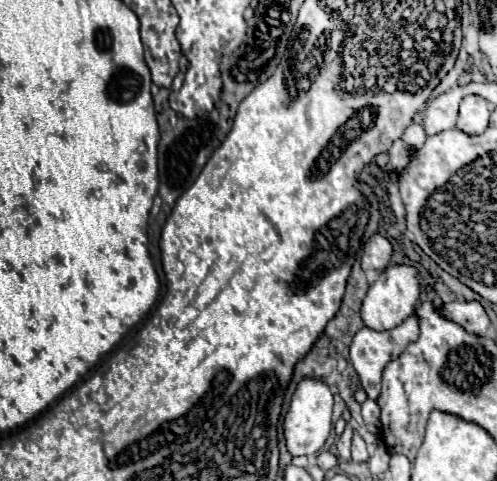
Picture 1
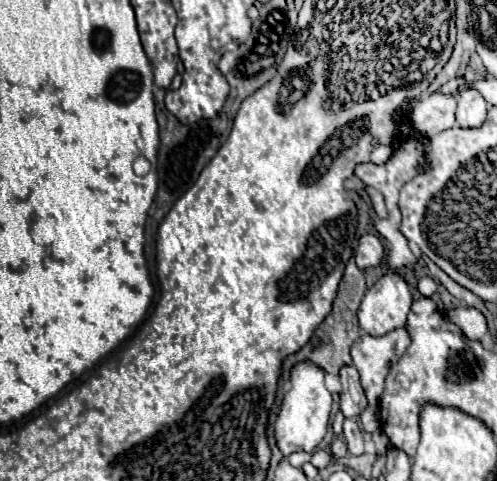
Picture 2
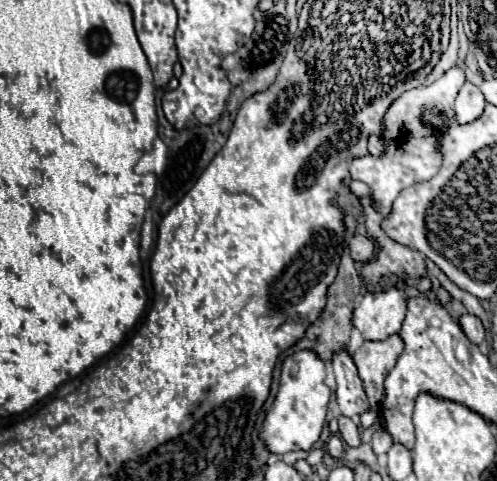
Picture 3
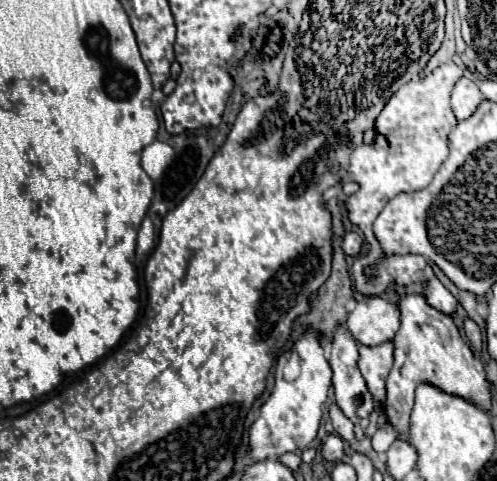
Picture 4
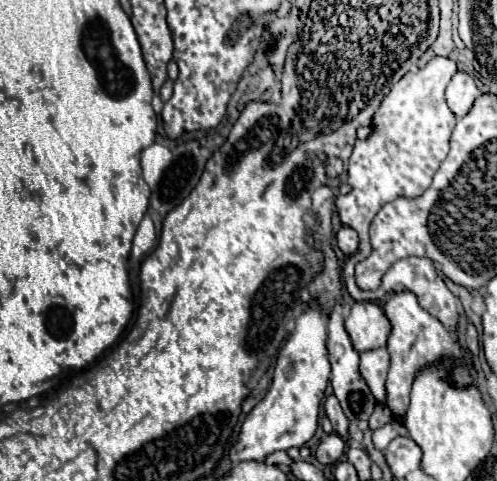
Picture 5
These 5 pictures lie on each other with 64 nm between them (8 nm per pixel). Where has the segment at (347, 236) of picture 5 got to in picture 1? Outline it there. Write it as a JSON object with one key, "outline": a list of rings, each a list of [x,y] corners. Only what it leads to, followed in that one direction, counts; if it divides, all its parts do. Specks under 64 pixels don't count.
{"outline":[[[376,234],[364,244],[364,254],[362,254],[362,268],[364,270],[378,270],[382,272],[392,258],[394,246],[388,238]]]}

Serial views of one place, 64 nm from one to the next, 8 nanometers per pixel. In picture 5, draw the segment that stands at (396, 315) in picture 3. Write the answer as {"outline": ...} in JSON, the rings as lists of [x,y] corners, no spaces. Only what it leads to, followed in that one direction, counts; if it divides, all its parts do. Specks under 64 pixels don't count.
{"outline":[[[354,302],[344,326],[358,352],[386,346],[388,332],[392,332],[392,324],[378,302]]]}

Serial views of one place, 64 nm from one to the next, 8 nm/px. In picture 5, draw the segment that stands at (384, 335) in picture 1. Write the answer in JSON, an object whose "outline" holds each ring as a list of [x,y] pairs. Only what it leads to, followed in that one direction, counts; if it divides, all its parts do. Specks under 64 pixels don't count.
{"outline":[[[376,348],[360,354],[360,374],[366,380],[378,404],[384,404],[386,400],[384,382],[386,382],[388,368],[390,368],[390,356],[386,348]]]}

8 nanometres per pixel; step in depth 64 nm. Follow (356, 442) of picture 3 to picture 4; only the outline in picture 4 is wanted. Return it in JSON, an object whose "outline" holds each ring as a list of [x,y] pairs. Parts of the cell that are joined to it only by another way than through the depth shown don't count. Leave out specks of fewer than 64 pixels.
{"outline":[[[332,404],[330,408],[330,418],[332,418],[332,424],[334,424],[334,430],[346,440],[346,442],[356,442],[356,436],[354,436],[354,424],[340,412],[340,408],[336,404]]]}

